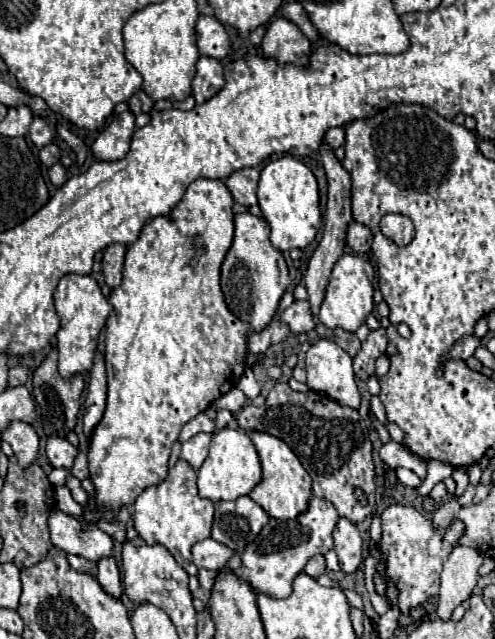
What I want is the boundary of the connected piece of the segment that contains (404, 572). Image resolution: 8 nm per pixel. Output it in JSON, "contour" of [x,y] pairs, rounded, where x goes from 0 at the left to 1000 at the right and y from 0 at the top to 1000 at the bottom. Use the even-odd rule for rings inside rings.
{"contour":[[[786,790],[770,803],[774,815],[774,847],[770,856],[782,865],[782,903],[806,915],[806,944],[802,950],[826,959],[830,950],[859,944],[867,934],[887,925],[887,900],[895,881],[903,878],[911,859],[919,856],[927,837],[935,834],[935,818],[919,815],[903,834],[891,834],[871,825],[871,815],[855,809],[838,793]]]}

